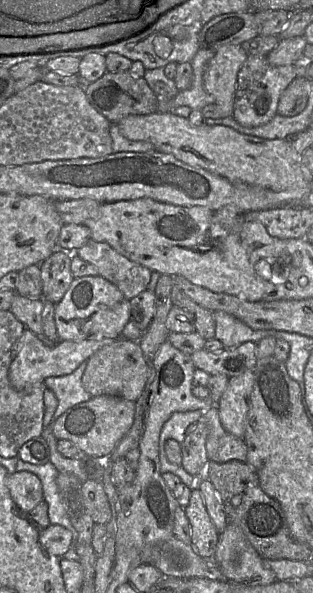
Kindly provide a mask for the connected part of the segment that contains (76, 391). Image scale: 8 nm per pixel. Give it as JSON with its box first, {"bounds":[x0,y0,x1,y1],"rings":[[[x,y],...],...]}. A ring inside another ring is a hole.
{"bounds":[43,361,93,421],"rings":[[[83,361],[71,374],[47,377],[43,382],[51,389],[58,399],[58,406],[53,421],[73,406],[90,400],[93,396],[82,386],[82,376],[87,361]]]}

